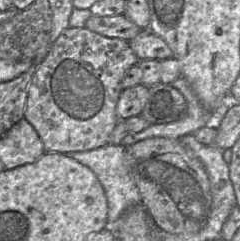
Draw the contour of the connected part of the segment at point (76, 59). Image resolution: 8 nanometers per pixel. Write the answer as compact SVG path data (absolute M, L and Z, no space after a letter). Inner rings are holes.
M86 27L64 29L36 68L28 87L24 112L24 119L38 133L45 152L83 152L109 144L110 135L118 122L116 106L123 90L122 79L126 70L138 62L127 40L105 37Z

